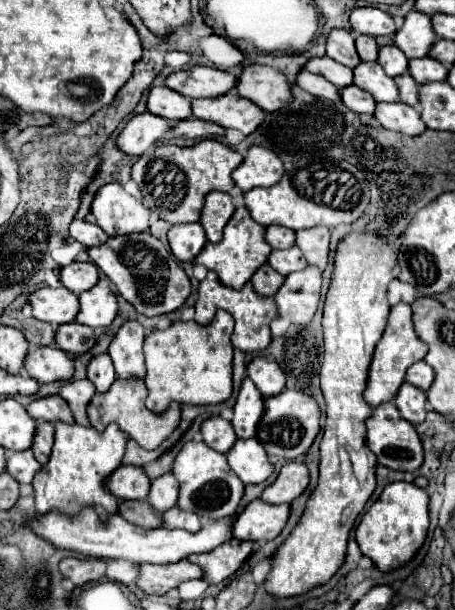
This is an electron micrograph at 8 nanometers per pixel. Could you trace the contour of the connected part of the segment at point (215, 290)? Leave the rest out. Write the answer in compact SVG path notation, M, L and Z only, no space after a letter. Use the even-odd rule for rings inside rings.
M209 271L207 277L199 285L199 299L195 305L195 321L199 325L209 325L219 309L231 313L231 317L235 319L235 331L233 331L233 347L235 349L239 349L243 353L257 353L257 351L263 351L271 343L269 325L277 317L275 301L269 297L259 297L253 291L251 283L247 283L241 291L235 291L235 289L223 285L217 279L217 275L213 271Z

